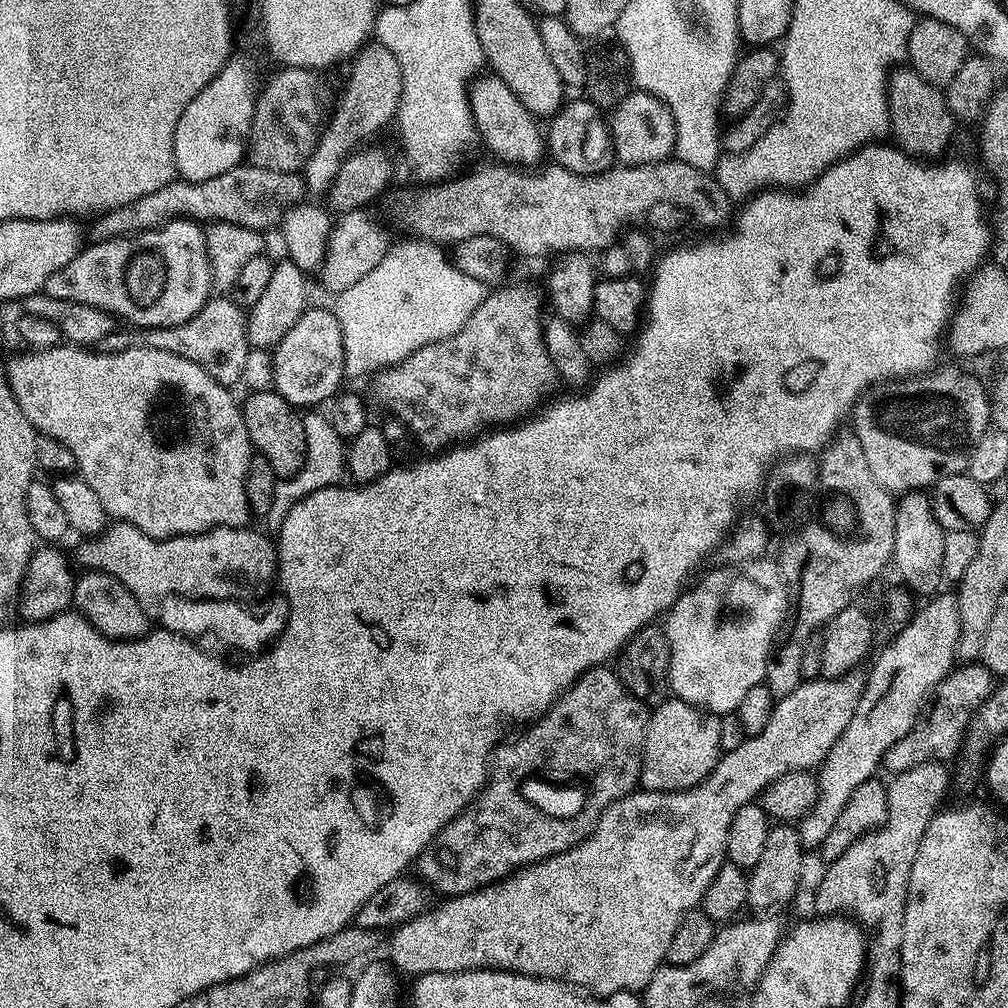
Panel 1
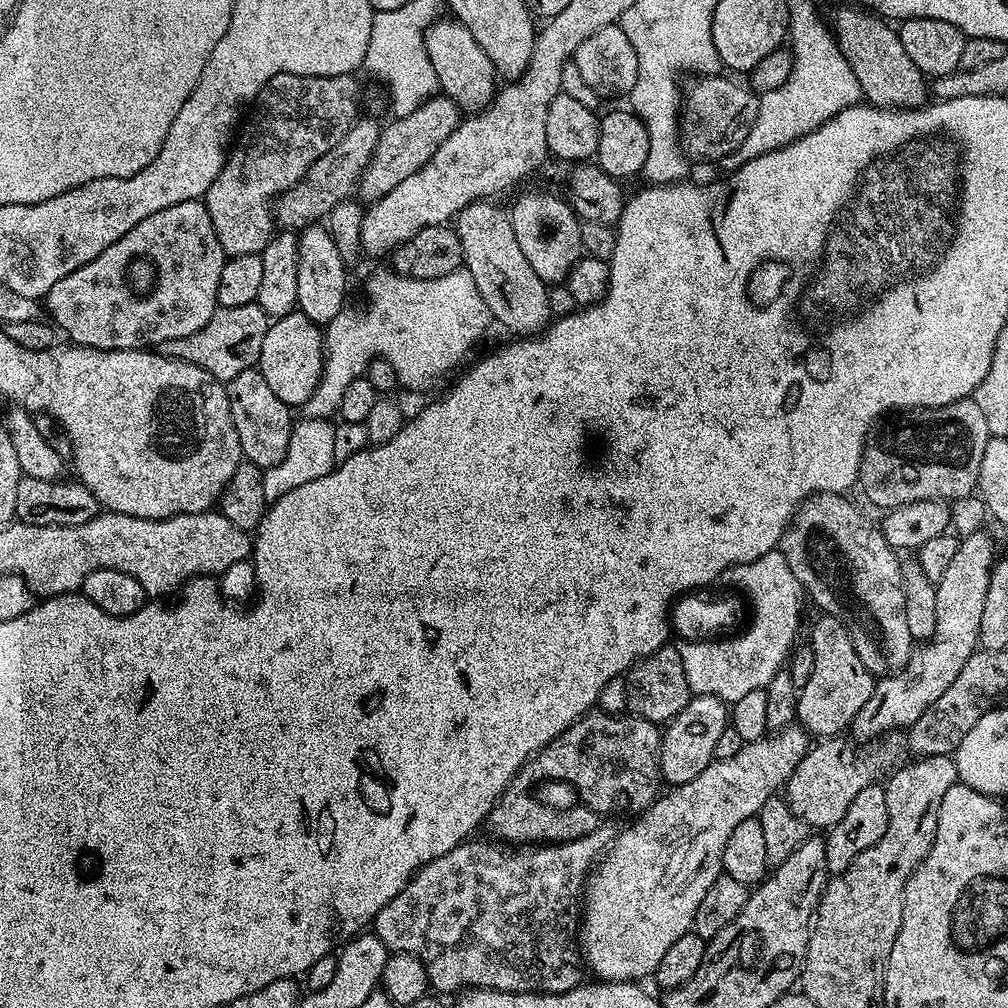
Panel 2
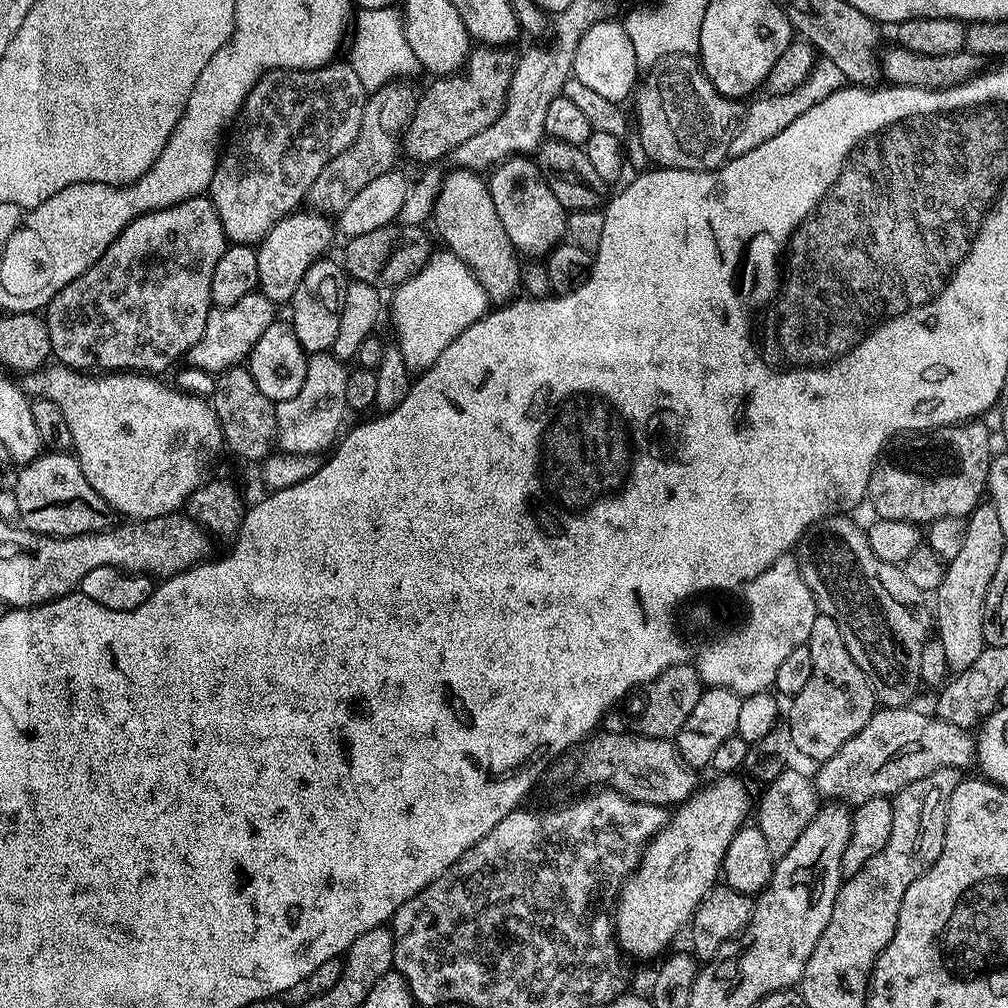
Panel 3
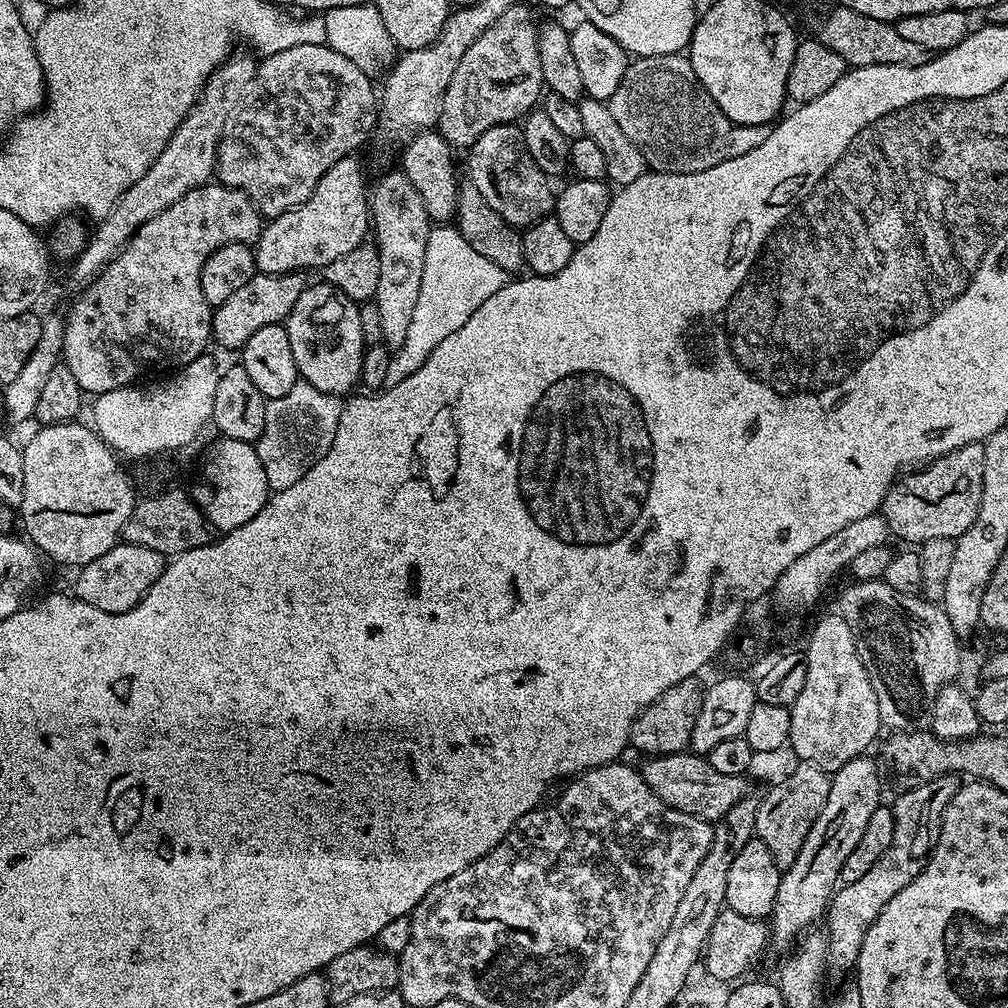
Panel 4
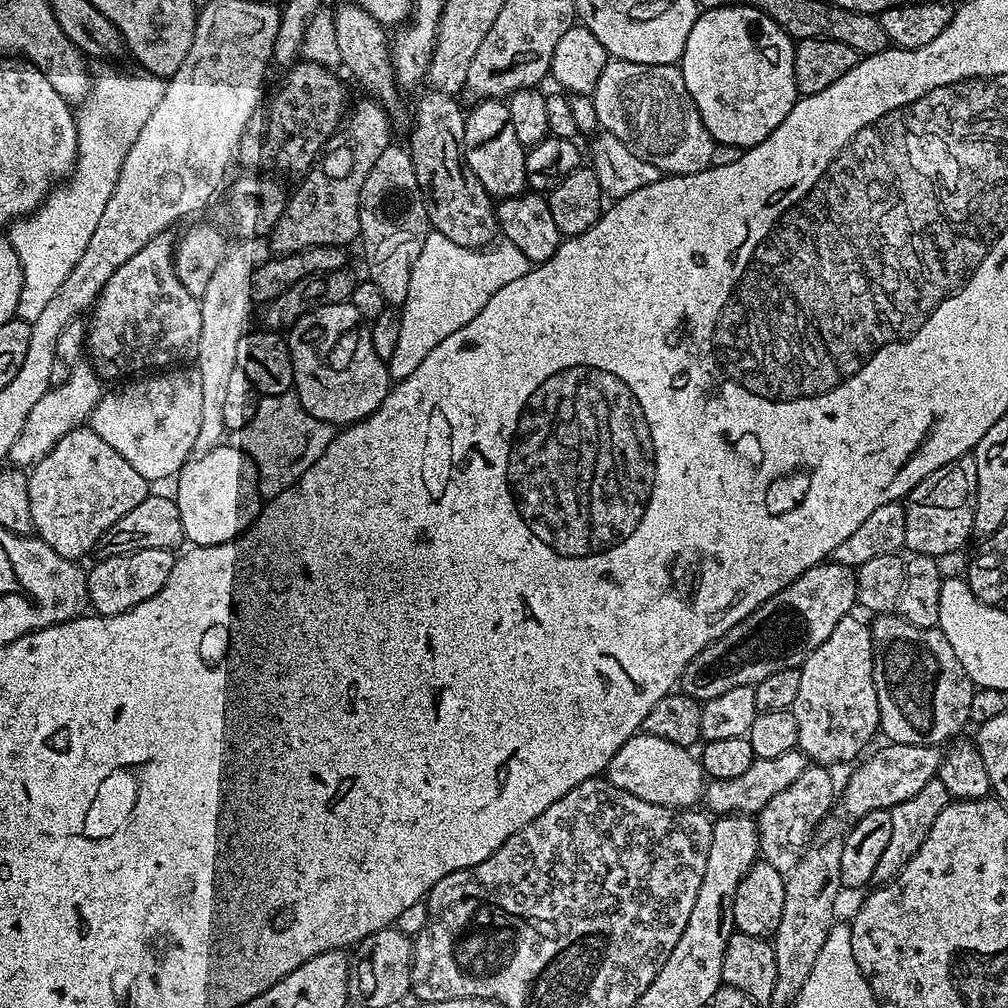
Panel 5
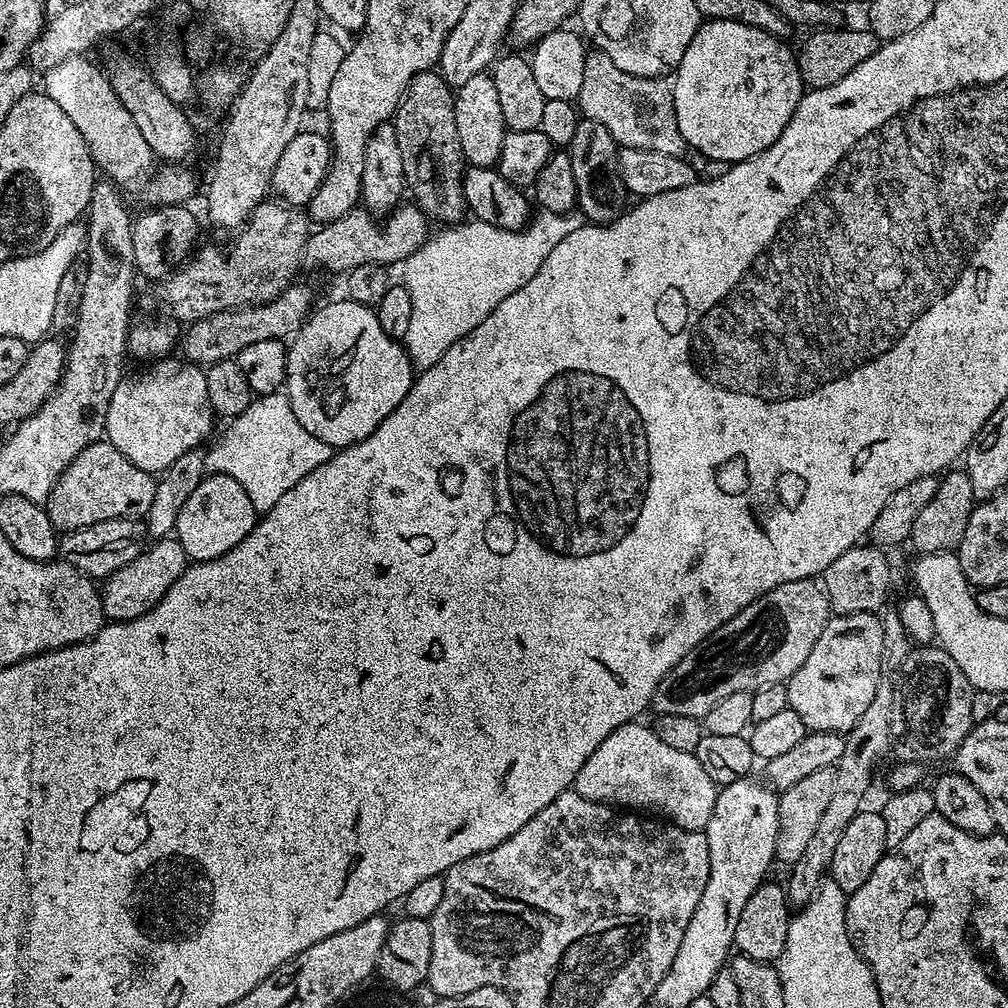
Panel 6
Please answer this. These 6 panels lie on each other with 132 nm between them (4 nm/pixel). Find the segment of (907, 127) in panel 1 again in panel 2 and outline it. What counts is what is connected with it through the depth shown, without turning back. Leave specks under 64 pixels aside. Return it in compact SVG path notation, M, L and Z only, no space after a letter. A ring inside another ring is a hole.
M859 6L844 8L836 16L834 23L836 45L842 50L850 70L854 70L854 78L858 78L858 86L863 99L873 108L923 108L930 100L930 84L924 73L910 62L910 54L902 47L900 33L887 19L881 18L871 11Z

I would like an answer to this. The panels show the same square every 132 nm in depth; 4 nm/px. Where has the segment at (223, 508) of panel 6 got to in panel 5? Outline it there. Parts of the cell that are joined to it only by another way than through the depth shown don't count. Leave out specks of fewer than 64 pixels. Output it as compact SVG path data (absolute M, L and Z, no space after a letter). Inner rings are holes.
M231 444L191 457L180 468L174 483L174 499L181 515L184 537L194 546L232 541L256 520L262 507L257 467L243 450Z

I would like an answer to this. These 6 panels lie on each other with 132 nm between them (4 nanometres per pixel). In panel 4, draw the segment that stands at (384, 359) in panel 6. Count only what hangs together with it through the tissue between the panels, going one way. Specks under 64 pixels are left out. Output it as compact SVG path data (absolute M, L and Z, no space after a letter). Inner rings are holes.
M309 283L302 298L294 302L286 327L290 334L290 350L294 350L294 366L299 379L331 396L343 397L360 384L362 358L366 347L362 338L360 304L330 283Z

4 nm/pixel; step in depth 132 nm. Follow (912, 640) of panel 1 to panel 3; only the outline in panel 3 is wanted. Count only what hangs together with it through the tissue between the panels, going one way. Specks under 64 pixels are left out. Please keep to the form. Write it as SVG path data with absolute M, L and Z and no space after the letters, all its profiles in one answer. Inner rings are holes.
M991 502L977 504L966 517L962 548L946 564L942 582L934 593L934 624L938 629L938 638L946 650L946 662L953 673L969 668L986 647L982 634L984 599L990 586L990 578L994 578L994 569L1005 551L1006 537L1002 534L998 510Z

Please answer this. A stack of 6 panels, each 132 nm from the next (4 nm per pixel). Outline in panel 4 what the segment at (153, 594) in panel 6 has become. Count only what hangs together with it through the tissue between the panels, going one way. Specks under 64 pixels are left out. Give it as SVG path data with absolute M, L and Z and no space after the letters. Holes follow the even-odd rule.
M117 542L102 558L94 558L94 562L83 565L76 576L74 595L77 600L90 602L98 610L106 610L106 614L122 614L136 605L140 599L158 582L166 563L166 558L158 554L158 550L150 550L146 546Z

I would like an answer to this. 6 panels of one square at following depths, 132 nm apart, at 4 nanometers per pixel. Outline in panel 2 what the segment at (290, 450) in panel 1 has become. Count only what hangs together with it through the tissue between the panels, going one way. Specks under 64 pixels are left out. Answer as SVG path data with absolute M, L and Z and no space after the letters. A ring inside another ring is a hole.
M259 367L242 370L238 378L227 381L230 414L234 422L234 430L238 430L238 442L243 459L250 464L257 464L262 469L278 466L286 458L292 437L293 409L266 383L262 378Z

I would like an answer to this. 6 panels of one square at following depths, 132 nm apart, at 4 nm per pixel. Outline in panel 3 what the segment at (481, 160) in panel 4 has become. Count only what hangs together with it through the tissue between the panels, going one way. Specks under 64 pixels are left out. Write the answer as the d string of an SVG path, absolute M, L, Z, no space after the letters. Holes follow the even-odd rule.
M524 154L510 156L491 169L487 181L490 198L494 198L494 210L498 214L498 218L502 218L502 226L517 253L524 255L525 252L528 258L544 258L565 239L568 230L568 212L562 206L562 202L558 202L558 198L554 198L554 190L550 190L546 178L542 178L535 159Z

